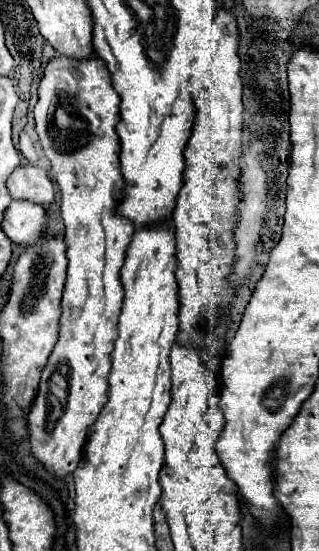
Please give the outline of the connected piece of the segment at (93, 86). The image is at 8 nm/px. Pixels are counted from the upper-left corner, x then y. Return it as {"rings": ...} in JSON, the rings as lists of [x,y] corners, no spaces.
{"rings":[[[59,55],[51,59],[45,67],[45,75],[39,81],[39,101],[35,105],[35,127],[39,135],[39,145],[51,163],[51,173],[63,193],[61,197],[61,217],[65,223],[65,247],[67,247],[67,285],[63,291],[63,315],[59,341],[55,343],[49,361],[41,375],[41,385],[29,411],[29,431],[31,431],[31,451],[33,455],[55,475],[63,477],[73,473],[81,461],[83,445],[89,427],[95,423],[97,415],[107,403],[107,371],[109,355],[113,351],[115,327],[123,303],[123,287],[119,281],[119,271],[125,261],[125,251],[135,231],[135,223],[119,213],[119,205],[125,195],[125,179],[121,175],[119,163],[119,135],[115,131],[119,115],[119,93],[113,87],[111,73],[101,57],[73,59]]]}

